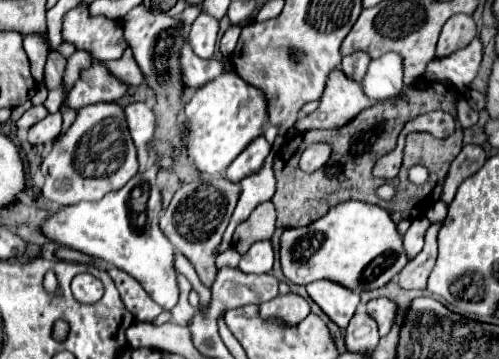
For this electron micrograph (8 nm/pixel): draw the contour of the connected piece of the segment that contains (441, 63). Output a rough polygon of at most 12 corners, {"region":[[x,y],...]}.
{"region":[[481,42],[433,60],[429,78],[465,92],[481,64]]}

